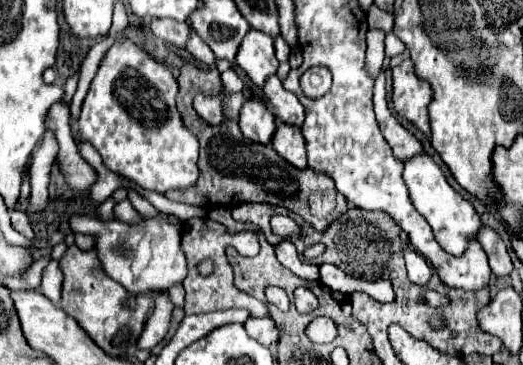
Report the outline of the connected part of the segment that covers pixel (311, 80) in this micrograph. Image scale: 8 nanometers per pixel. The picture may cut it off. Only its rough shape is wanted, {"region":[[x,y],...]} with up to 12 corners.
{"region":[[323,66],[301,76],[301,90],[321,98],[331,88],[331,72]]}

